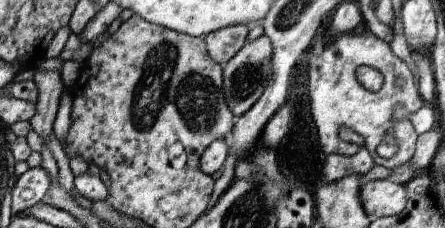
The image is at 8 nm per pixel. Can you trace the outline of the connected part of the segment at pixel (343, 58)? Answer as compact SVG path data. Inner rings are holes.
M370 32L364 34L344 34L344 36L340 35L332 40L327 40L325 49L320 54L320 56L311 56L309 62L310 66L308 66L308 90L310 92L308 92L308 94L310 94L310 110L312 111L312 118L314 119L314 124L316 124L316 130L318 131L320 145L322 145L322 151L325 155L340 154L346 156L354 156L354 154L359 153L359 151L363 147L368 150L368 153L370 154L370 157L372 158L375 165L382 165L384 167L387 167L388 169L396 168L396 166L400 166L400 164L404 164L407 161L410 161L410 158L412 158L415 152L415 145L418 142L416 130L414 130L414 126L412 126L412 124L410 123L409 118L402 118L400 122L394 122L394 120L392 120L392 112L394 112L394 106L404 106L404 108L406 108L406 112L408 112L409 114L413 114L414 112L417 112L418 110L420 110L420 108L422 108L424 102L418 92L417 82L414 80L414 76L412 75L406 62L400 60L400 58L398 58L397 56L394 56L394 54L390 50L389 44L386 44L384 40L380 40L380 38L377 38ZM360 66L372 66L372 68L376 68L376 70L378 70L378 72L382 74L382 78L384 78L384 86L382 86L380 90L376 90L375 92L370 92L370 90L366 90L364 86L360 86L360 84L358 84L358 80L356 80L357 70ZM342 126L346 126L346 128L352 128L352 130L354 130L354 132L356 132L358 136L362 136L362 138L364 138L363 146L361 147L358 146L358 144L350 144L350 142L344 142L344 140L340 138L340 132L338 132L338 130L340 130ZM386 134L392 134L392 136L394 136L394 142L396 142L396 146L398 146L398 150L396 150L396 152L394 152L394 156L390 156L390 158L382 158L378 156L376 152L378 144L380 144L380 142L384 140L384 136L386 136Z

